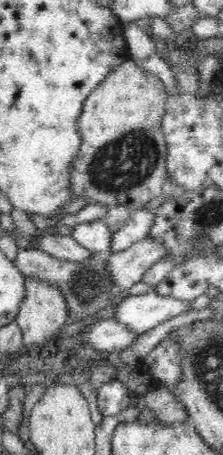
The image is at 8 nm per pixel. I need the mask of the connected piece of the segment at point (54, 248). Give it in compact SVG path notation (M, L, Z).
M41 231L40 236L35 236L34 239L38 250L60 260L85 263L88 259L93 258L91 250L80 246L72 235L49 234Z

